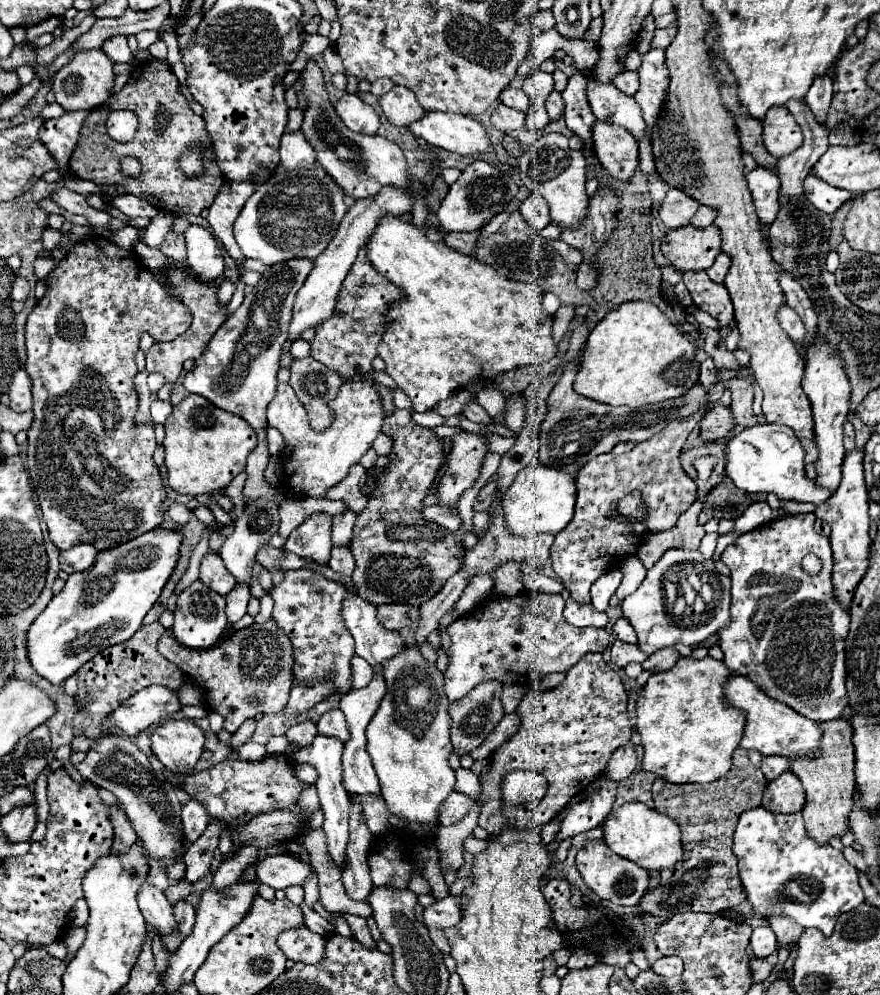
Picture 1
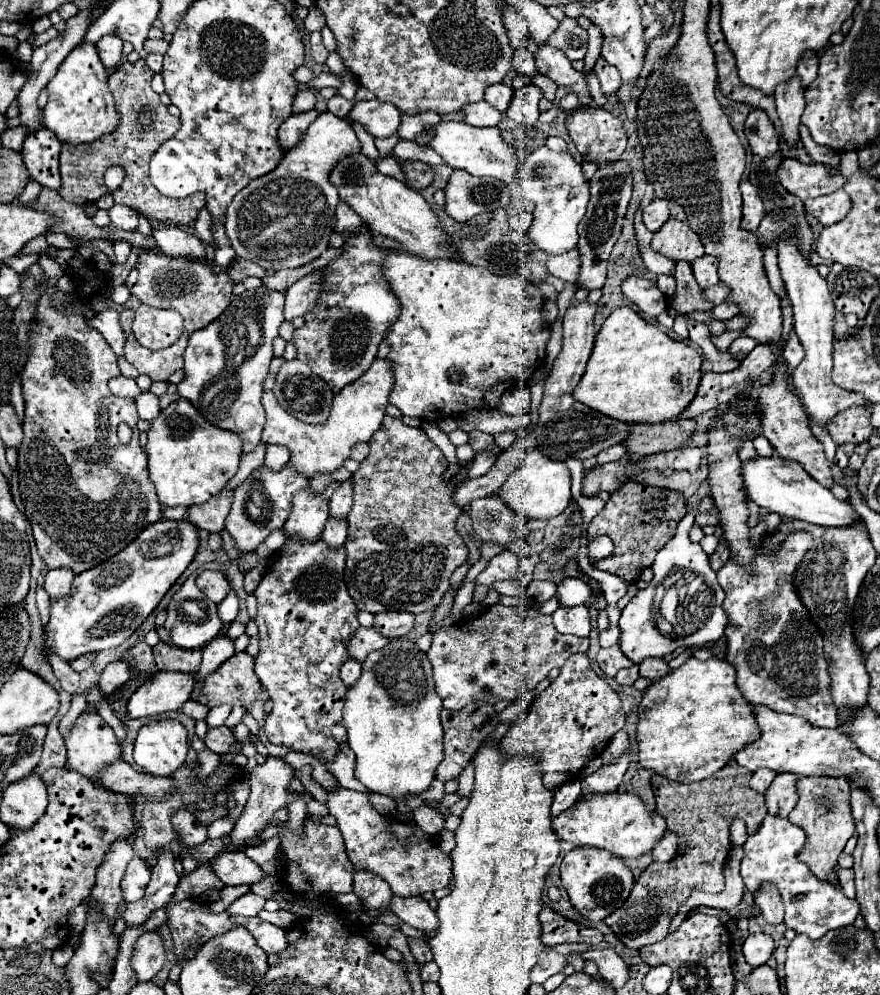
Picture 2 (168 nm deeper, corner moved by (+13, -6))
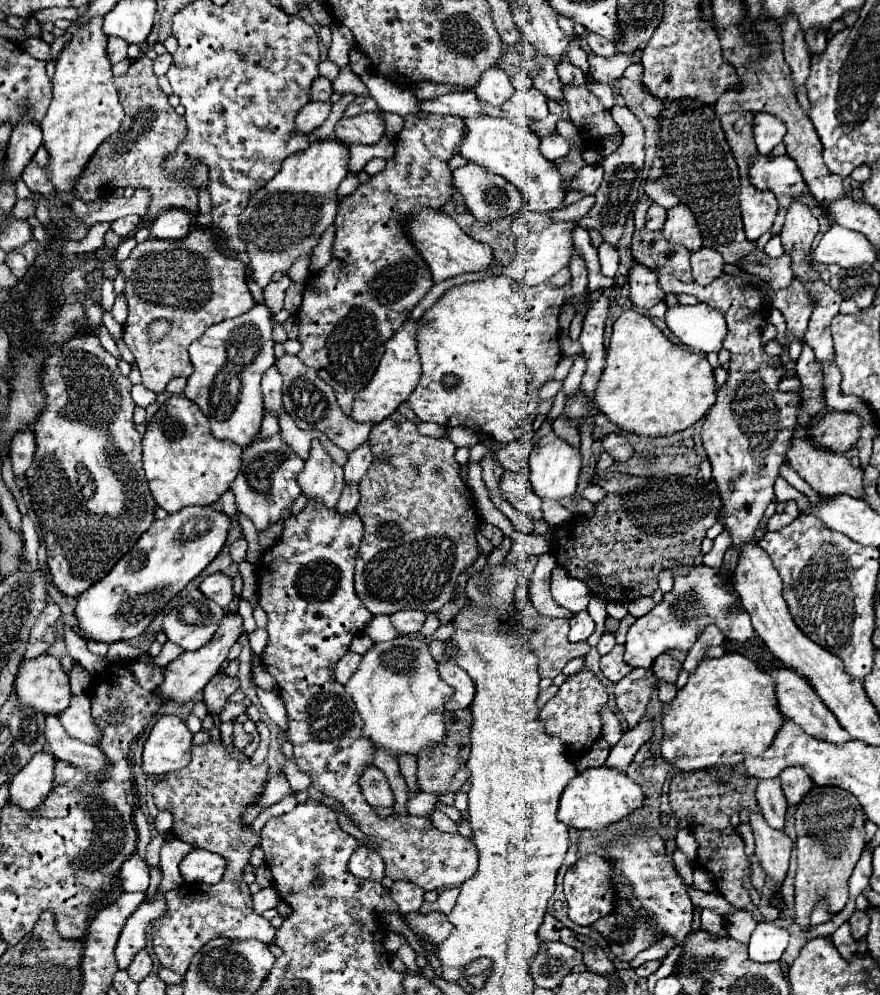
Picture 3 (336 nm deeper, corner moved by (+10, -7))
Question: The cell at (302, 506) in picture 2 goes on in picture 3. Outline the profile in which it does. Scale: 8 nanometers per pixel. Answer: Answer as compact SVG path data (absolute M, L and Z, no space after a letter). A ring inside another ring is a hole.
M312 440L310 458L298 476L298 486L308 502L320 502L328 510L334 510L340 500L344 488L342 468L326 454L320 440Z

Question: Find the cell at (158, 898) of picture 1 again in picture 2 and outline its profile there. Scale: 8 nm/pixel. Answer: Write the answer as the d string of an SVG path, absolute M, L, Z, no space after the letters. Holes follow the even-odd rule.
M133 857L133 861L129 861L125 877L121 879L121 889L123 889L125 901L139 901L145 895L149 875L151 875L149 867L139 857Z

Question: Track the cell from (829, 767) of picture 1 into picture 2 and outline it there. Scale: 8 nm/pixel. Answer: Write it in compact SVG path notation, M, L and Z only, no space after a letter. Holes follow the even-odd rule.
M805 777L799 779L797 791L799 791L799 803L789 813L789 821L799 825L807 835L801 853L797 853L799 855L797 859L809 865L811 873L817 879L827 879L833 881L833 885L839 885L839 877L835 871L837 859L843 853L847 839L855 833L855 825L849 809L849 793L851 793L849 781L833 779L833 777Z

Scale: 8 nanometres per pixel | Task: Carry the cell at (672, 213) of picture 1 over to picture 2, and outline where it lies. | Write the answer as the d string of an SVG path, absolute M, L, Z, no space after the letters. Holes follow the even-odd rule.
M655 199L651 201L645 209L643 209L643 223L649 231L659 231L663 227L663 223L669 219L669 203L663 199Z

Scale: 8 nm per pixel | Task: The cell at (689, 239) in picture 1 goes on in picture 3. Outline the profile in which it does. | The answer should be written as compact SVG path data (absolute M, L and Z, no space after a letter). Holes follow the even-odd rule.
M678 204L668 210L668 220L662 228L662 234L670 244L680 244L690 252L702 250L700 230L696 226L696 220L692 218L692 212L684 204Z

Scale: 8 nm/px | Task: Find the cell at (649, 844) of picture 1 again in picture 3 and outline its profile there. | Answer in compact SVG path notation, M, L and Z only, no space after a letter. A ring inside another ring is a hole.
M606 766L588 768L586 772L572 778L572 782L568 782L560 798L558 820L576 830L604 832L622 818L628 818L634 810L640 810L644 806L644 800L646 796L642 788L634 784L626 774L620 774L618 770L608 770Z

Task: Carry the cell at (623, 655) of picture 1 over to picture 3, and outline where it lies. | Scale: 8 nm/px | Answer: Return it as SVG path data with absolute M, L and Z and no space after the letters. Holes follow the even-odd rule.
M616 644L612 648L612 652L608 652L608 656L602 656L600 660L600 670L604 672L604 676L610 680L610 682L618 682L622 680L632 668L624 662L624 644Z

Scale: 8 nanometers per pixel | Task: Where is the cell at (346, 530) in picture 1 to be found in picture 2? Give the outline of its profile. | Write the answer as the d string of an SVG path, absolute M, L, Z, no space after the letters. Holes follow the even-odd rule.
M347 479L341 483L341 489L335 489L331 495L331 517L347 517L353 503L353 481Z

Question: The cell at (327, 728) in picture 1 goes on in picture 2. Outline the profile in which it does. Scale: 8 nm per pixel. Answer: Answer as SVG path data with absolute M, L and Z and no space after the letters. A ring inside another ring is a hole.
M339 745L339 753L337 757L333 759L333 763L323 763L335 777L341 785L345 785L347 789L353 789L353 791L363 791L363 793L369 793L369 789L365 789L361 785L361 781L357 781L355 777L355 753L351 751L351 747L347 745Z

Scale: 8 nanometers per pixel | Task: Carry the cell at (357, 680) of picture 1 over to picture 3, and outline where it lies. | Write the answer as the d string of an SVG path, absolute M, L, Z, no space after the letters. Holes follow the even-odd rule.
M348 652L348 654L344 654L344 656L338 660L336 670L334 670L336 680L342 682L342 684L346 684L348 678L352 678L352 674L358 670L360 662L362 662L362 656L360 656L360 654L356 654L356 652Z

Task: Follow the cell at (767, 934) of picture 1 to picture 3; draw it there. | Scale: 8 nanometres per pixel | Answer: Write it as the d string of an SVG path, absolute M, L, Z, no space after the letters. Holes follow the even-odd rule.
M758 924L748 944L748 958L752 962L780 960L788 946L788 932L778 924Z

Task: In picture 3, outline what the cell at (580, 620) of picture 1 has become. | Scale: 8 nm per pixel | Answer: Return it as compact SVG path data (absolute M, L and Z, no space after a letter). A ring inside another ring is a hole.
M578 612L570 618L570 632L568 632L568 638L572 642L580 642L580 640L588 640L588 636L594 632L596 624L594 620L590 618L588 612Z

